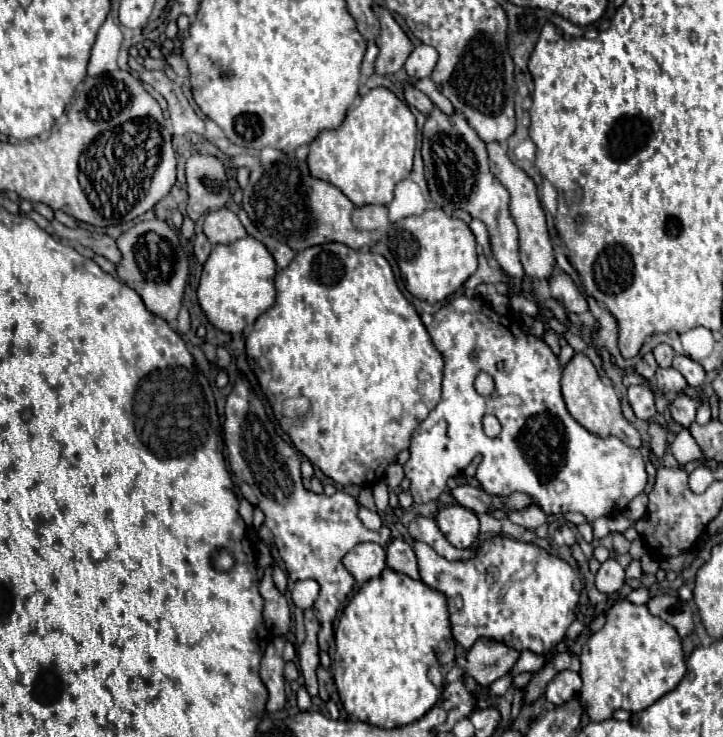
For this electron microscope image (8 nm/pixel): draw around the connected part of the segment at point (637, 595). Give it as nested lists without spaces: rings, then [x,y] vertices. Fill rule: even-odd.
[[[639,588],[631,591],[628,595],[623,597],[623,599],[630,601],[636,605],[645,605],[649,600],[649,590],[648,588]]]

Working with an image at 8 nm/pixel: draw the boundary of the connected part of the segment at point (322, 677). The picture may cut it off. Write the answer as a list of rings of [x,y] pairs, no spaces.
[[[319,665],[319,669],[317,669],[317,675],[319,675],[319,697],[323,699],[323,701],[327,701],[329,699],[329,695],[331,695],[331,691],[333,691],[333,677],[331,673],[325,669],[325,667],[321,667]]]

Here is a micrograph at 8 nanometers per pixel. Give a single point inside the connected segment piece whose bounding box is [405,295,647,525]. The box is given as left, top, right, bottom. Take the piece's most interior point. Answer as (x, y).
(542, 451)

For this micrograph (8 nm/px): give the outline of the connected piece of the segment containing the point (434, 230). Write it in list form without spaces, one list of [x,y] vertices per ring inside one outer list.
[[[429,209],[423,215],[413,215],[403,221],[393,223],[391,239],[393,239],[393,251],[397,257],[397,265],[401,269],[401,275],[405,277],[405,287],[417,299],[423,299],[429,303],[443,301],[449,295],[453,295],[477,269],[477,251],[475,251],[477,245],[475,245],[475,237],[471,229],[467,227],[465,221],[449,217],[441,209]]]

